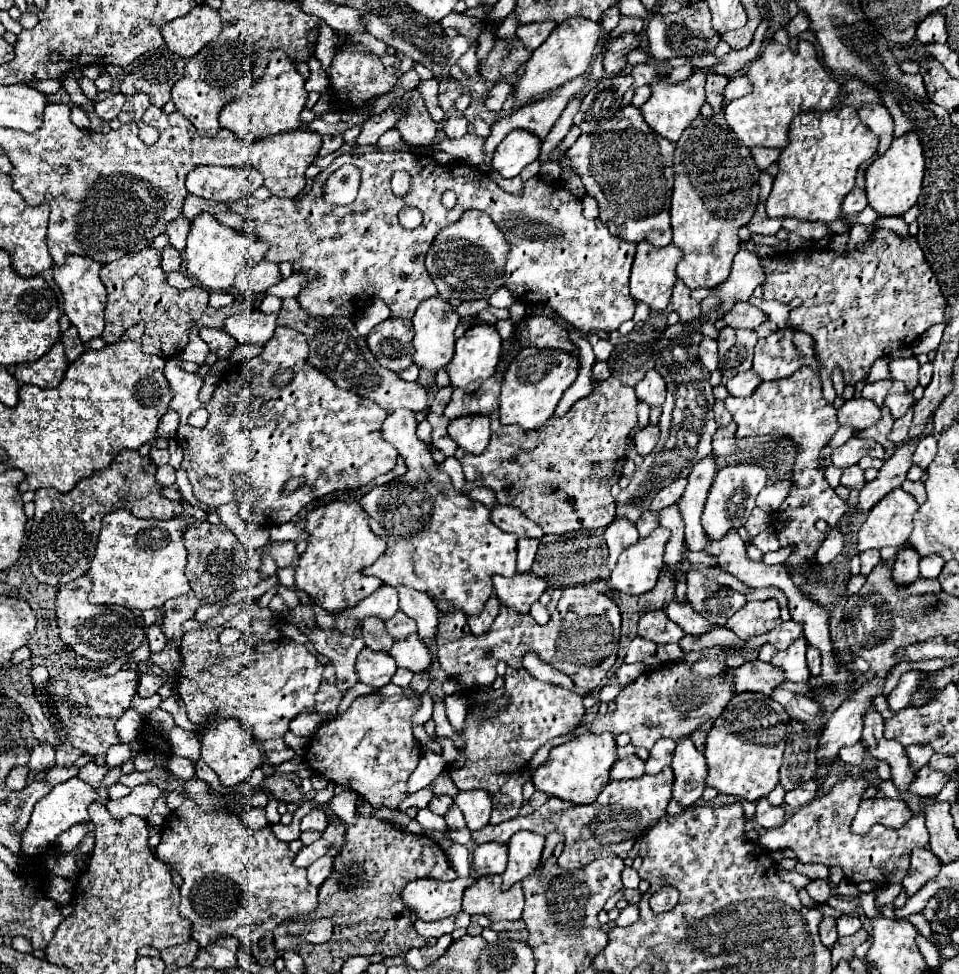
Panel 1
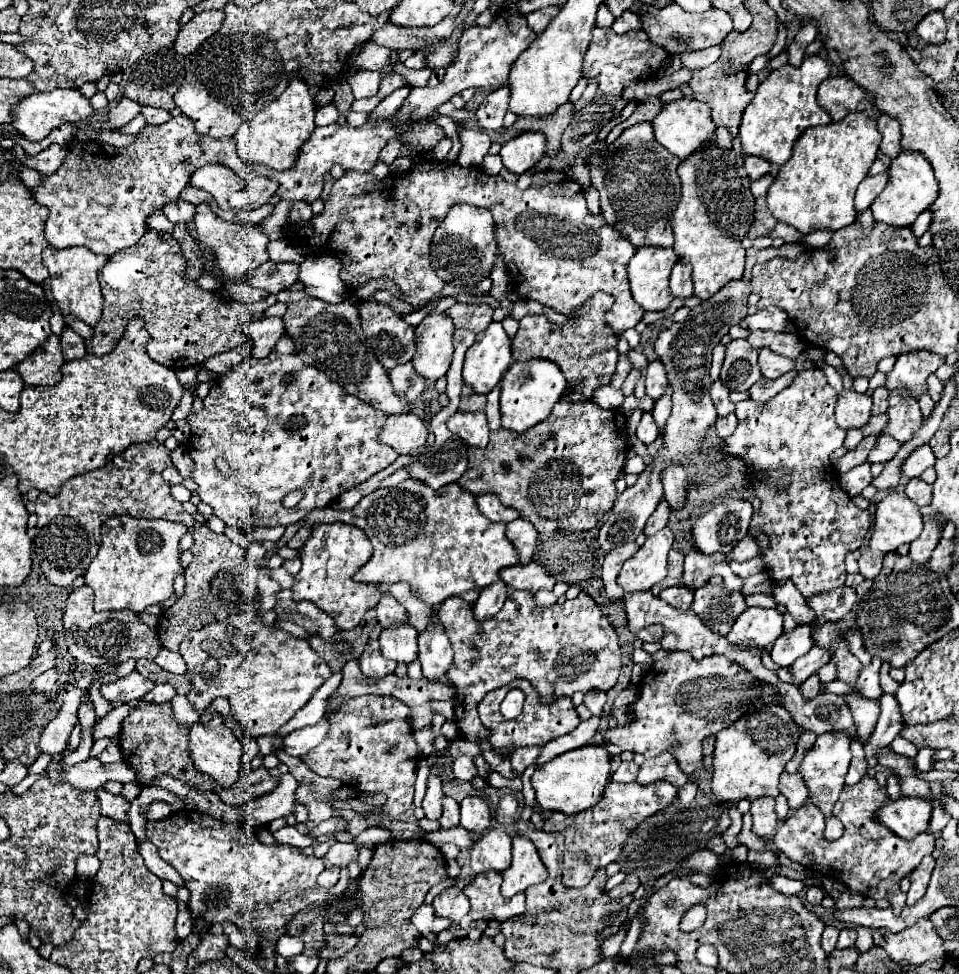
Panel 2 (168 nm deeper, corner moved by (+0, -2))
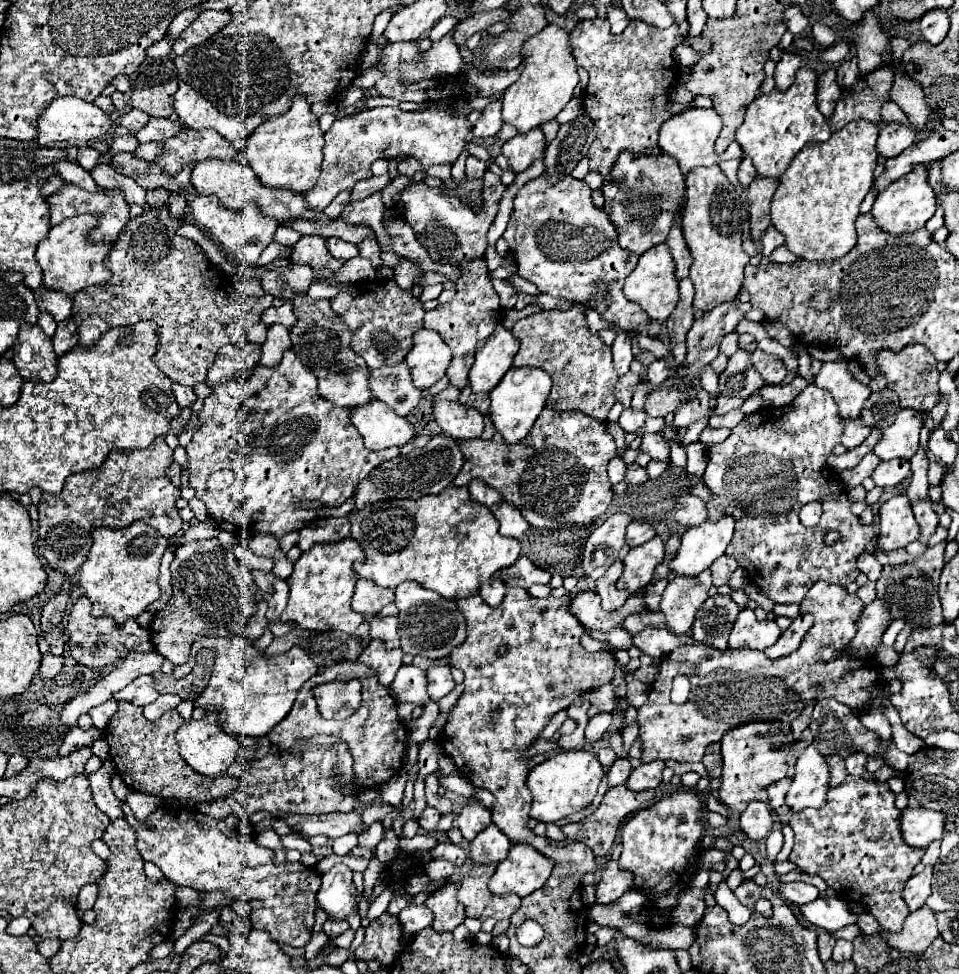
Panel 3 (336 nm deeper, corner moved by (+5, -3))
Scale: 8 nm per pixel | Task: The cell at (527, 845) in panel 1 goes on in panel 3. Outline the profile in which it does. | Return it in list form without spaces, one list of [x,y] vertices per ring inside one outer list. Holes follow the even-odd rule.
[[[513,845],[507,859],[497,865],[495,875],[489,879],[491,893],[515,893],[527,897],[543,887],[553,871],[555,861],[539,853],[531,845]]]

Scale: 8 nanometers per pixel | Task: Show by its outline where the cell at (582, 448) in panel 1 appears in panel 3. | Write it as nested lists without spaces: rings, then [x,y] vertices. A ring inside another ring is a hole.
[[[543,409],[541,417],[537,417],[525,441],[505,445],[501,433],[495,433],[489,441],[467,439],[461,441],[459,447],[463,451],[465,463],[455,479],[455,485],[467,485],[475,477],[483,479],[487,485],[501,493],[503,501],[515,505],[533,529],[579,529],[591,525],[599,515],[607,511],[613,501],[613,491],[607,477],[607,463],[617,455],[615,441],[607,433],[605,423],[593,421],[593,417],[587,417],[585,413]]]

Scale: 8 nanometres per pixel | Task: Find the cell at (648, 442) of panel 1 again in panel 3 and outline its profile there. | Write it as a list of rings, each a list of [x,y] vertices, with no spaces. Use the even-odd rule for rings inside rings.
[[[627,407],[627,409],[623,409],[623,413],[621,413],[621,417],[619,417],[617,423],[619,423],[627,433],[637,433],[637,431],[641,431],[645,419],[647,419],[647,413],[645,413],[643,409]]]

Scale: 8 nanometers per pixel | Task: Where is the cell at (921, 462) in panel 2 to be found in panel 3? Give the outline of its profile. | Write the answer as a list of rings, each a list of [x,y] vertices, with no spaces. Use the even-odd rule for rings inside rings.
[[[893,459],[893,461],[881,461],[877,465],[877,469],[873,471],[871,479],[875,481],[875,485],[879,487],[895,487],[899,483],[903,483],[909,475],[909,461],[901,461],[901,459]]]

